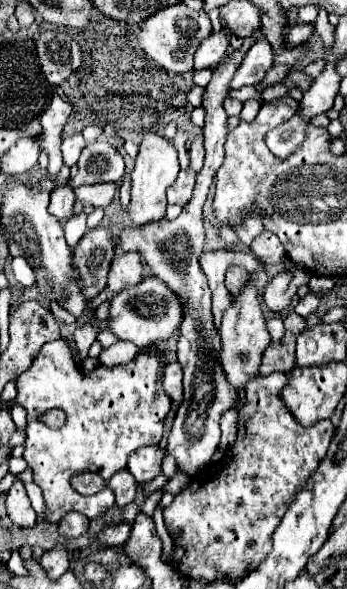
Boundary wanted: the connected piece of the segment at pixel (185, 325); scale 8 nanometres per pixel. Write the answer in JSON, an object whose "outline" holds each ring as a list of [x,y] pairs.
{"outline":[[[258,32],[244,38],[244,44],[226,56],[226,62],[216,66],[212,70],[212,80],[204,90],[202,96],[202,108],[206,110],[206,124],[204,124],[204,140],[206,140],[206,160],[204,168],[198,172],[194,194],[190,202],[184,206],[182,214],[176,220],[156,220],[148,222],[144,226],[126,226],[120,234],[116,248],[122,248],[124,252],[138,252],[146,260],[146,264],[152,268],[152,274],[164,282],[170,290],[176,292],[176,296],[182,302],[182,322],[180,322],[180,340],[178,340],[178,362],[184,370],[184,400],[178,408],[178,414],[174,418],[170,436],[168,436],[168,454],[172,454],[178,462],[178,466],[188,472],[196,474],[202,468],[210,464],[210,458],[214,450],[220,444],[220,416],[224,410],[234,406],[238,400],[236,390],[230,386],[230,382],[224,376],[224,370],[220,366],[220,336],[212,322],[212,310],[210,310],[210,288],[208,280],[198,264],[202,246],[204,246],[204,222],[202,222],[202,206],[208,196],[208,188],[212,184],[212,178],[216,170],[220,168],[224,160],[224,138],[228,134],[228,114],[224,112],[222,104],[230,96],[230,80],[234,72],[238,70],[242,58],[246,56],[248,48],[258,40]]]}

